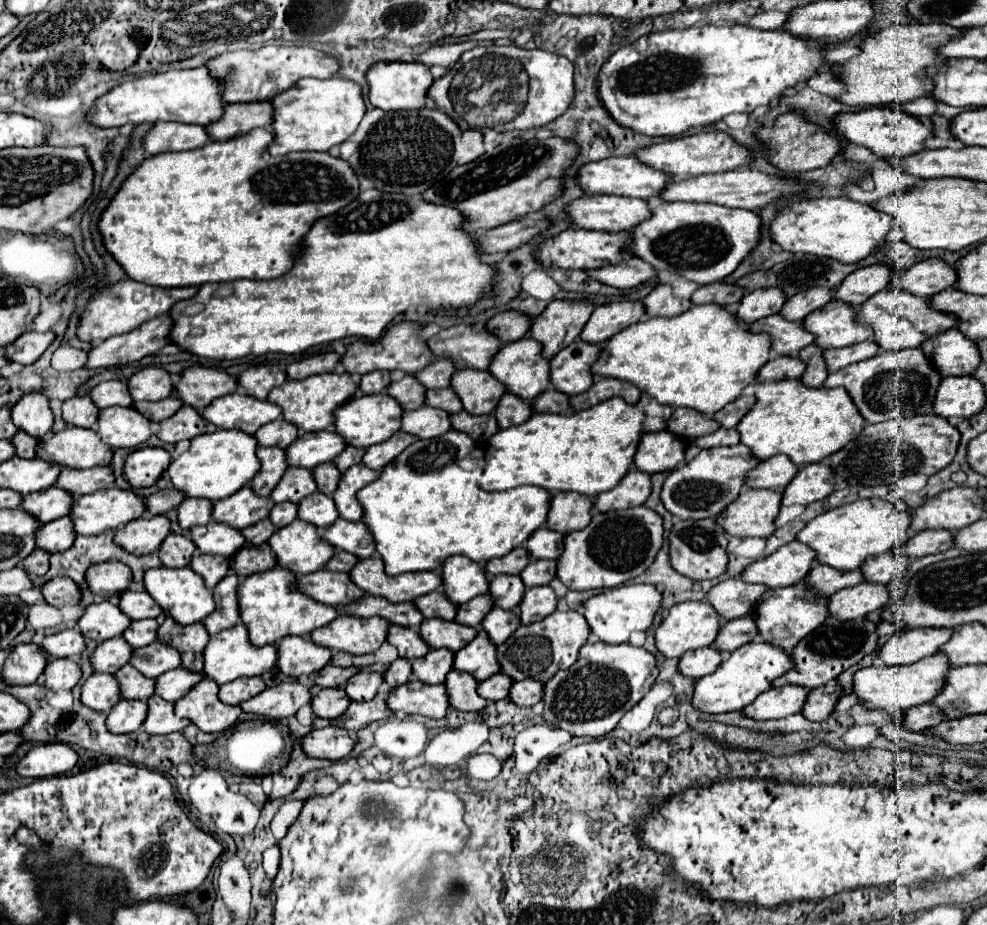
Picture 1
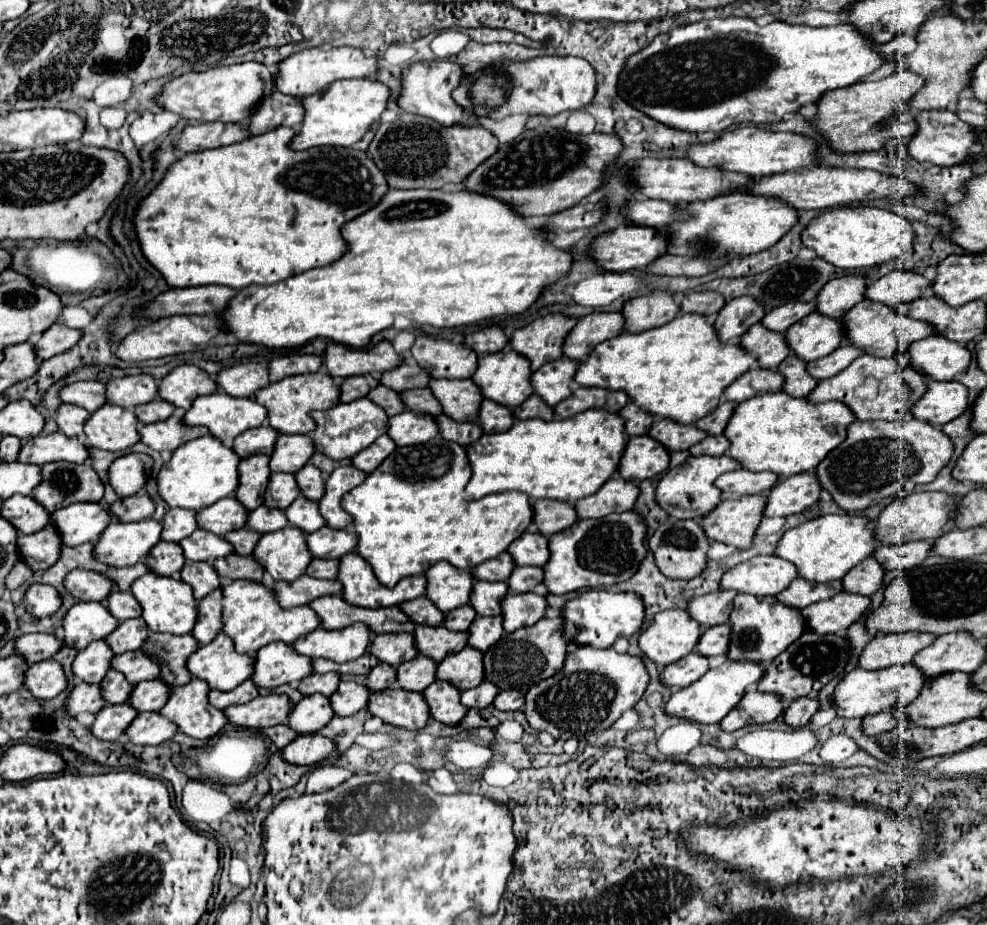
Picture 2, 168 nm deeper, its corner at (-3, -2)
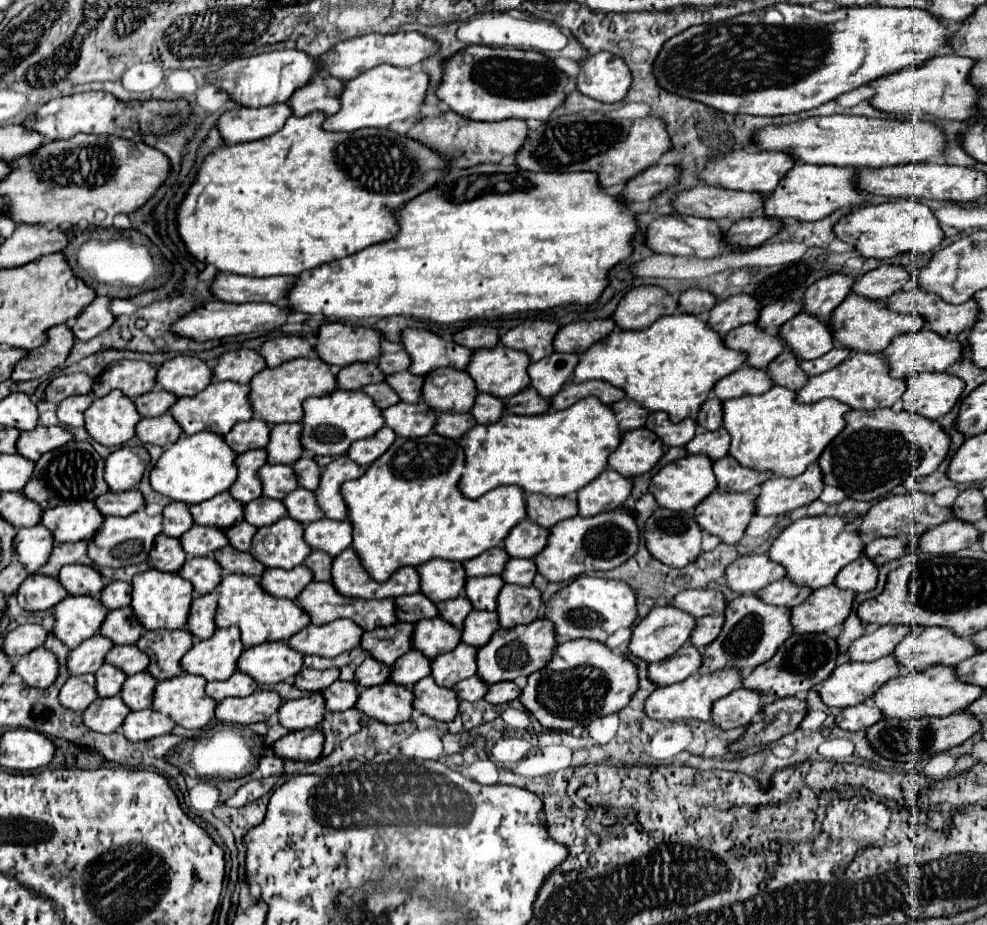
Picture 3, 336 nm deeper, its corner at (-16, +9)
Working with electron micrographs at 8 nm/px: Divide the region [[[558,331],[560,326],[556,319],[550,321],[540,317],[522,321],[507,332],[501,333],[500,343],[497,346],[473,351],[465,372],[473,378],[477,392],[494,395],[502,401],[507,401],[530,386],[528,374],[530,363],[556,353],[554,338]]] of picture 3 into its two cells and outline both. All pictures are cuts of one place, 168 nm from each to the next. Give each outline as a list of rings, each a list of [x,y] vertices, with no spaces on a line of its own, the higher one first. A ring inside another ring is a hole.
[[[540,317],[533,320],[522,321],[505,333],[501,333],[500,343],[513,351],[525,351],[531,363],[543,360],[544,357],[556,353],[554,338],[560,331],[556,319],[552,321]]]
[[[499,343],[492,348],[473,351],[465,372],[473,378],[477,392],[494,395],[501,398],[502,401],[507,401],[530,386],[528,374],[530,363],[531,359],[525,351],[513,351],[512,348]]]

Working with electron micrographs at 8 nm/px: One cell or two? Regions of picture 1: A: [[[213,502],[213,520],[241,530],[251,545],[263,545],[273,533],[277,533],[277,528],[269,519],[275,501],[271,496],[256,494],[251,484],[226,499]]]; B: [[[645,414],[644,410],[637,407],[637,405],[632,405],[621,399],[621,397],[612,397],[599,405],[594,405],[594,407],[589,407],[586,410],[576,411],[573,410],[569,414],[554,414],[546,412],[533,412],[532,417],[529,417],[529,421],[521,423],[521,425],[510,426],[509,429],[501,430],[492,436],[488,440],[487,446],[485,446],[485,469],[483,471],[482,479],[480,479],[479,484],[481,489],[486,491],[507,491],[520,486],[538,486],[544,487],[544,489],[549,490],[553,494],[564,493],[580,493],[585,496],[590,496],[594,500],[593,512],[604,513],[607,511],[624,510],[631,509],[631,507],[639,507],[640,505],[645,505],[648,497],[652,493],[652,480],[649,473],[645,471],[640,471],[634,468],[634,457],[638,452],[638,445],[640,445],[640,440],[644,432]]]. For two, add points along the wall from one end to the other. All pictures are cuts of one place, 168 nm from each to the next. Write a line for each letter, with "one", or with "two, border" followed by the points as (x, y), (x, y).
A: two, border (268, 519), (258, 520), (241, 530)
B: two, border (633, 467), (612, 488), (600, 492), (593, 498)

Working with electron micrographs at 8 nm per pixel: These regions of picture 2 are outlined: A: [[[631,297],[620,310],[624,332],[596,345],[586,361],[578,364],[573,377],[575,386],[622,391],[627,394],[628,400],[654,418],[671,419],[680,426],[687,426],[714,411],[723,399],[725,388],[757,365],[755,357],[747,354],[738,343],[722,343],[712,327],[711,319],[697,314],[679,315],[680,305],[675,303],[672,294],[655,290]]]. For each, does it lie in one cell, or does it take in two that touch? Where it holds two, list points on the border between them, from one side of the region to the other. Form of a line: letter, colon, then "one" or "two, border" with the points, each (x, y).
A: two, border (678, 315), (664, 324), (641, 332), (624, 331)

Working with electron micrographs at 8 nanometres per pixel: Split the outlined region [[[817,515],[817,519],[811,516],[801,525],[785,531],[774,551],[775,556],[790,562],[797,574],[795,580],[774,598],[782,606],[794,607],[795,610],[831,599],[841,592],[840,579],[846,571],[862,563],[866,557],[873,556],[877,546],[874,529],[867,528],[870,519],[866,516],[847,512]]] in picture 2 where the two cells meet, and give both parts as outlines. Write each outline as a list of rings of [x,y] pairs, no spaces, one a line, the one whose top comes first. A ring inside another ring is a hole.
[[[842,512],[838,514],[817,514],[819,517],[801,523],[783,533],[776,545],[774,554],[785,559],[796,568],[798,578],[804,582],[818,583],[835,582],[845,576],[866,557],[873,556],[877,546],[874,529],[868,529],[870,519],[861,514]]]
[[[796,577],[788,584],[787,588],[775,595],[774,598],[782,606],[801,610],[801,608],[817,603],[817,601],[831,599],[839,592],[841,592],[840,580],[812,585],[811,582],[804,582],[801,578]]]

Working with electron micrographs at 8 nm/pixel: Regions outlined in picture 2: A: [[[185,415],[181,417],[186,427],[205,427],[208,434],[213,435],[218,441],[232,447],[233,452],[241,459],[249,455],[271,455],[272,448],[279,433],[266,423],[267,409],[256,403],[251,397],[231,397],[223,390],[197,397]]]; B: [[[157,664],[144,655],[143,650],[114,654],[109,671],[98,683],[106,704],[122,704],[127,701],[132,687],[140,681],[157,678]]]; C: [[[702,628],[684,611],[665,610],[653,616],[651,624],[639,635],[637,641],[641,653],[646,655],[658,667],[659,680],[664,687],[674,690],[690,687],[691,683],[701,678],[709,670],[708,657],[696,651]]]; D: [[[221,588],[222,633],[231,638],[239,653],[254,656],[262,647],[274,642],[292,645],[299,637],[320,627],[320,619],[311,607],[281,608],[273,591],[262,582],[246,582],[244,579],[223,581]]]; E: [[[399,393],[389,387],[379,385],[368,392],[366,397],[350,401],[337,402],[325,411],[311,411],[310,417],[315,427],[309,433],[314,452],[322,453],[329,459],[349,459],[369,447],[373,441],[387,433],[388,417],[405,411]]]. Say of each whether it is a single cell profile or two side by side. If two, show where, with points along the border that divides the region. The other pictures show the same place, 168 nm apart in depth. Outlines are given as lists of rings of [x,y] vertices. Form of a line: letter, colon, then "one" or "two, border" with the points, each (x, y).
A: two, border (265, 423), (243, 430), (232, 441), (232, 446)
B: two, border (110, 669), (116, 670), (133, 686)
C: two, border (695, 650), (677, 659), (659, 669)
D: one
E: two, border (365, 397), (377, 405), (388, 416)

